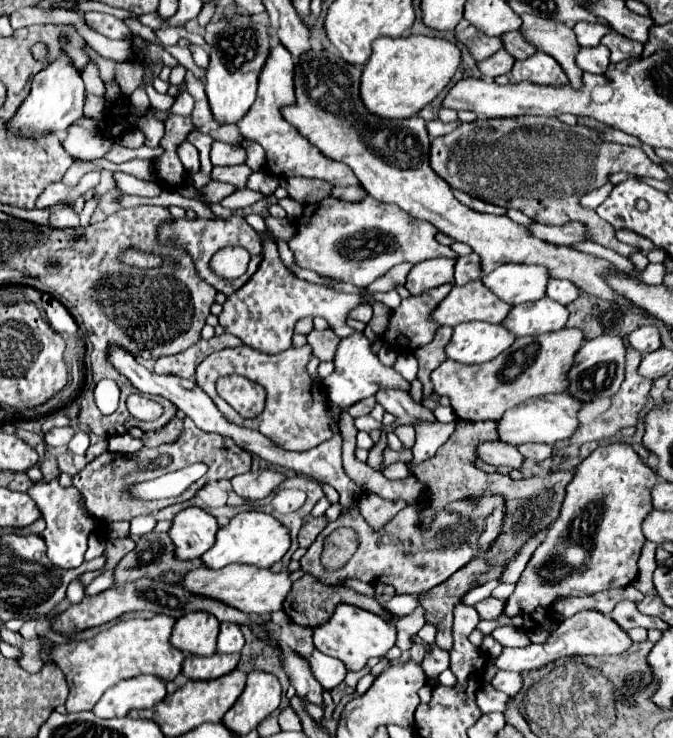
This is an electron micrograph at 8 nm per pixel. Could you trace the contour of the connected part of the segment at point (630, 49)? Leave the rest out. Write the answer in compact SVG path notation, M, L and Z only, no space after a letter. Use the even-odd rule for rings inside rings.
M612 32L602 38L602 44L610 48L612 62L620 62L620 60L626 60L630 56L638 56L644 50L644 44L638 44L638 42L626 38L626 36L620 36L620 34L614 34L614 38L612 38Z

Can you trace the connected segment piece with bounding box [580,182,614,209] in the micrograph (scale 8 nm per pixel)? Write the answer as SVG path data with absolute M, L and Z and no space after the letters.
M610 182L604 184L604 186L592 190L588 192L588 194L584 194L582 198L580 198L580 206L584 206L584 208L596 209L604 200L610 196L610 192L612 192L614 185L610 184Z

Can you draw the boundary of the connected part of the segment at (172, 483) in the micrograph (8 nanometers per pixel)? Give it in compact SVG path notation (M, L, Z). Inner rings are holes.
M192 464L188 468L182 468L182 470L176 470L176 472L168 472L168 474L160 476L160 478L156 478L156 480L132 484L132 490L126 490L126 494L130 498L134 498L134 500L140 500L140 502L177 497L190 484L194 484L198 478L202 478L204 474L206 474L206 466L204 464Z

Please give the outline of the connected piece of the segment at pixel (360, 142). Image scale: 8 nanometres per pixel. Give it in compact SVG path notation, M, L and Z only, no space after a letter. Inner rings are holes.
M312 50L312 52L306 52L306 54L302 54L298 58L296 68L294 68L296 102L292 106L284 106L282 108L282 116L292 126L296 126L298 132L302 132L302 136L306 136L324 156L330 156L332 160L348 164L354 170L356 178L360 180L362 188L374 200L384 202L384 204L396 204L404 212L408 212L412 218L426 220L432 226L436 226L438 232L444 232L444 234L452 236L454 240L472 246L472 250L482 260L484 274L488 274L494 268L498 268L502 264L508 264L508 262L514 262L514 264L538 264L538 266L544 266L548 270L550 278L570 280L574 286L578 286L582 292L586 292L590 296L598 296L602 300L608 300L608 302L618 304L618 306L624 306L624 308L628 308L628 310L632 310L636 314L650 316L648 312L644 312L640 308L634 308L634 304L630 304L628 298L620 296L618 292L614 292L608 286L606 276L614 276L618 270L610 262L606 262L604 258L596 258L592 254L578 252L578 250L568 248L568 246L548 244L548 242L532 236L526 226L512 222L508 216L480 214L480 212L474 212L474 210L466 208L464 204L460 204L454 198L452 188L440 176L436 176L434 170L428 164L430 140L428 140L428 132L426 132L426 122L422 118L418 118L418 116L414 116L410 120L396 120L396 122L392 122L392 120L378 120L376 116L370 116L366 112L366 108L362 108L362 100L358 96L358 84L360 84L360 70L356 66L352 66L352 64L346 64L336 52L330 52L330 50L320 50L320 52Z

